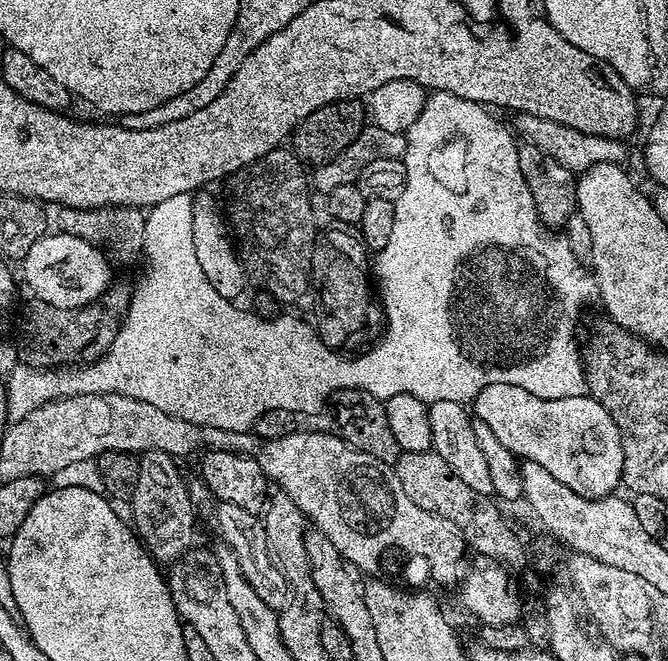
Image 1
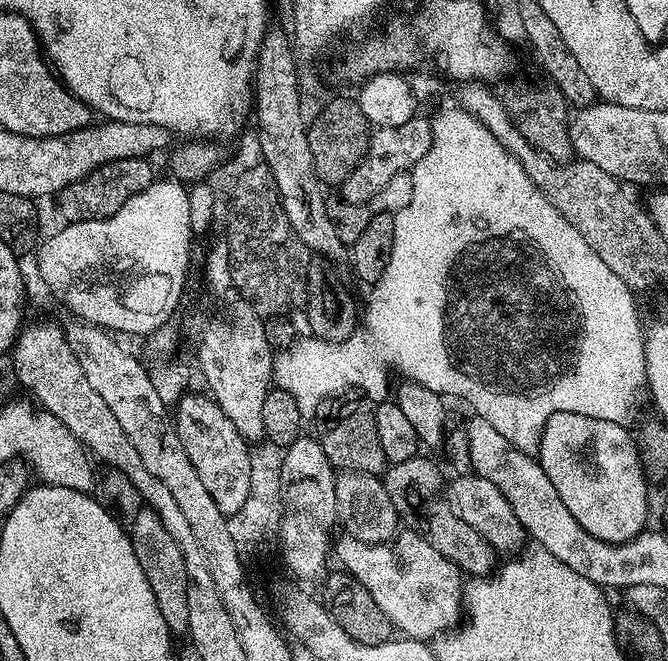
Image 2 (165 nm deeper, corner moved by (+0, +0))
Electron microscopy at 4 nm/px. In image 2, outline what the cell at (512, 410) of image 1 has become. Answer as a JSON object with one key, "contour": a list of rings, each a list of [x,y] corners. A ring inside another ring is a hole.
{"contour":[[[554,414],[540,435],[538,459],[546,478],[570,514],[594,538],[624,544],[645,531],[648,520],[648,487],[637,441],[622,424],[590,418],[586,414]]]}

